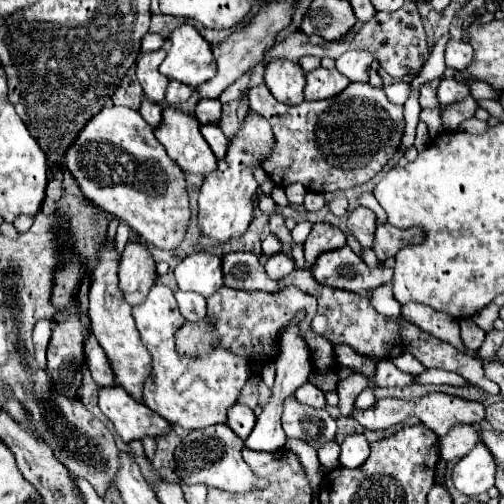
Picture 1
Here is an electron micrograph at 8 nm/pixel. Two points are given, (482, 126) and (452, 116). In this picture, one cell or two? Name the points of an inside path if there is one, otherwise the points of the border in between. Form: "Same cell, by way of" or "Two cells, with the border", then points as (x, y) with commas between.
Two cells, with the border (458, 130), (458, 126), (461, 123), (463, 123), (463, 121), (467, 121), (468, 119), (471, 119), (474, 116)

